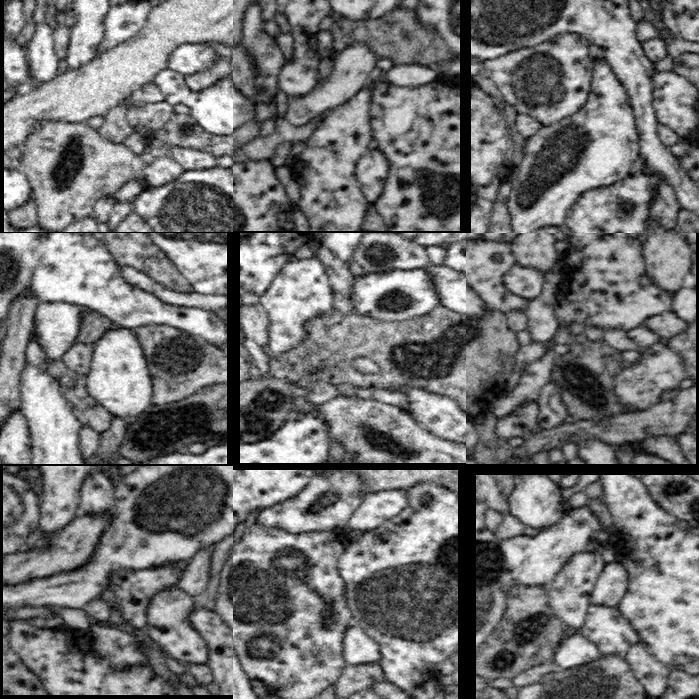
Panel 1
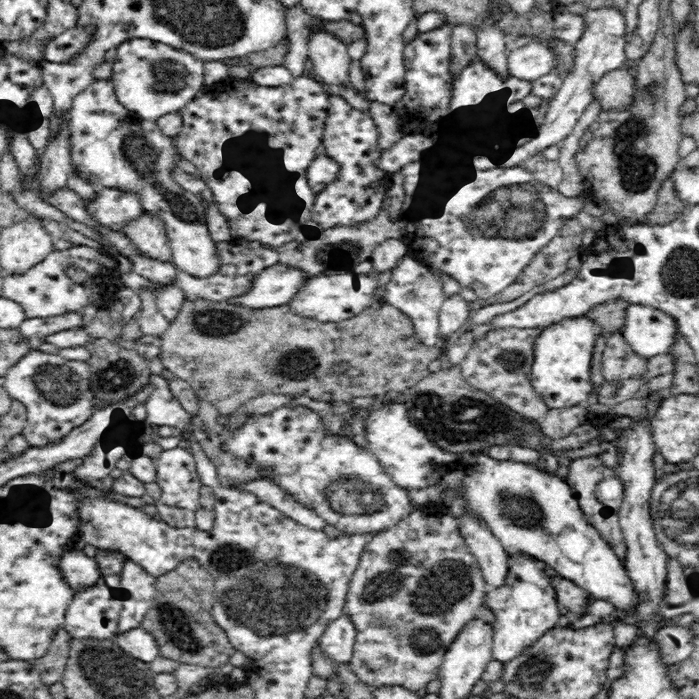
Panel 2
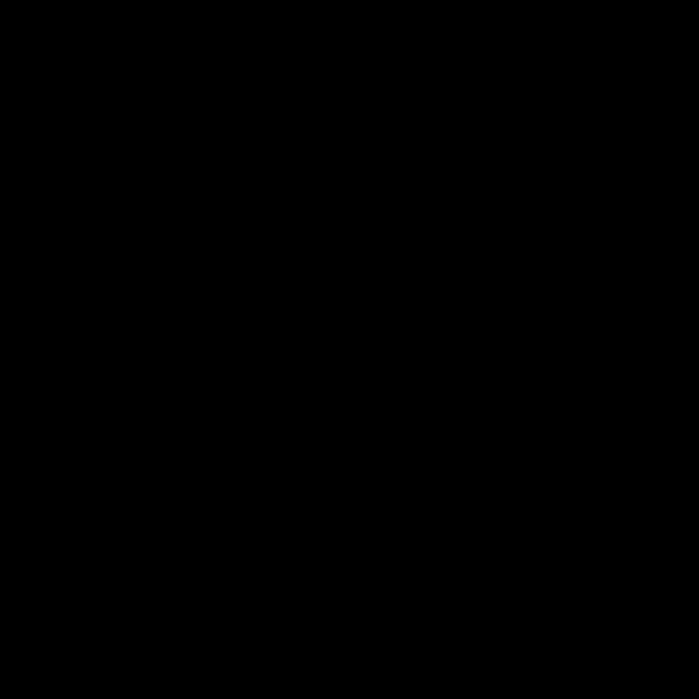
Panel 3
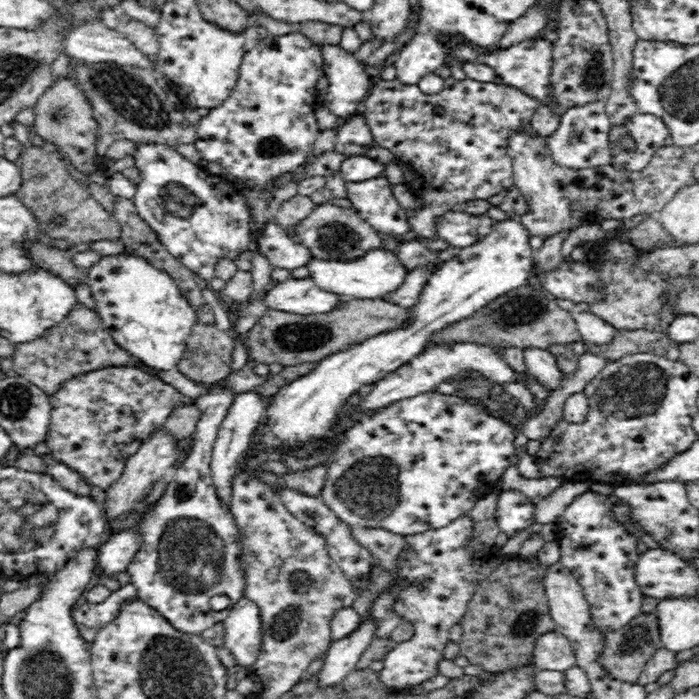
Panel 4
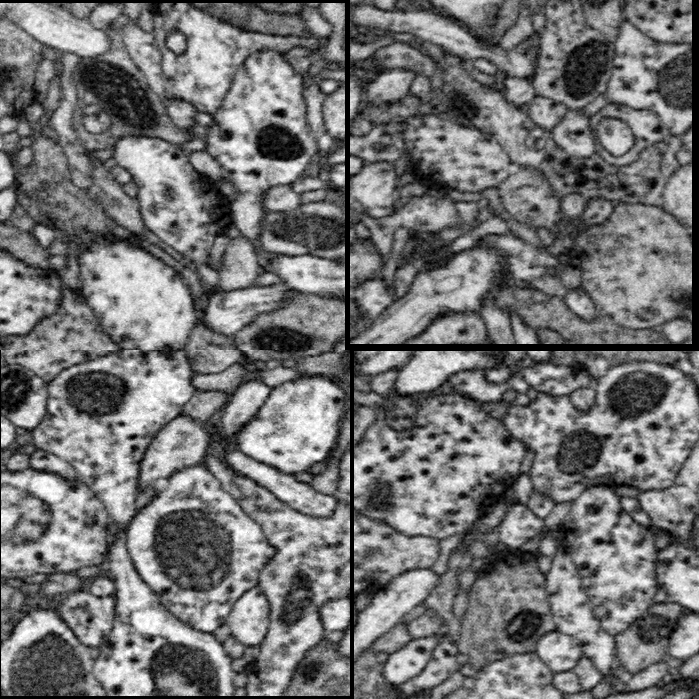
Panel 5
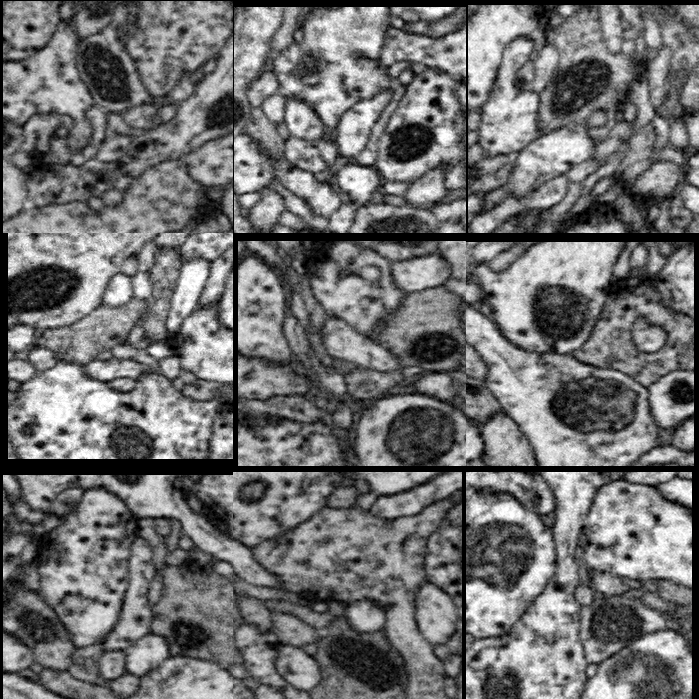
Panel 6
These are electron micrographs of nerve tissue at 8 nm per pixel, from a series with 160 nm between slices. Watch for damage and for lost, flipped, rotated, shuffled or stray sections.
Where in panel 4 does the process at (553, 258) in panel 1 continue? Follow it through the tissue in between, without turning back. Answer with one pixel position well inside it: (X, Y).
(558, 199)

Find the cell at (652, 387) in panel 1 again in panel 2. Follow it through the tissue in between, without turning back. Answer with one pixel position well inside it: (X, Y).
(57, 394)

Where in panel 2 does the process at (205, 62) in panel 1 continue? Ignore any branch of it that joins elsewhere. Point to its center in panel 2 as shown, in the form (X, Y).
(537, 59)

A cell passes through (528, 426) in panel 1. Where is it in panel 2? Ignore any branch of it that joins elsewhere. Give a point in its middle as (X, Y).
(277, 584)

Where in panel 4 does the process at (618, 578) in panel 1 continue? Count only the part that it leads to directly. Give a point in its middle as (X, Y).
(660, 574)

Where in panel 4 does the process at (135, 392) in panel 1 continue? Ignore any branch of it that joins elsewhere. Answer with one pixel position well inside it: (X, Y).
(149, 316)

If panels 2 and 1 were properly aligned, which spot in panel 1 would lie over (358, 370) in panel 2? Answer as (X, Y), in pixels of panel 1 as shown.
(346, 367)

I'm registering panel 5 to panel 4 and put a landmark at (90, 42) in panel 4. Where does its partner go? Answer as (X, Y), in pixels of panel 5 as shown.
(85, 44)

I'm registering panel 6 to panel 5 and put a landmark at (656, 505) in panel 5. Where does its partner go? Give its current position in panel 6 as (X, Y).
(48, 513)

